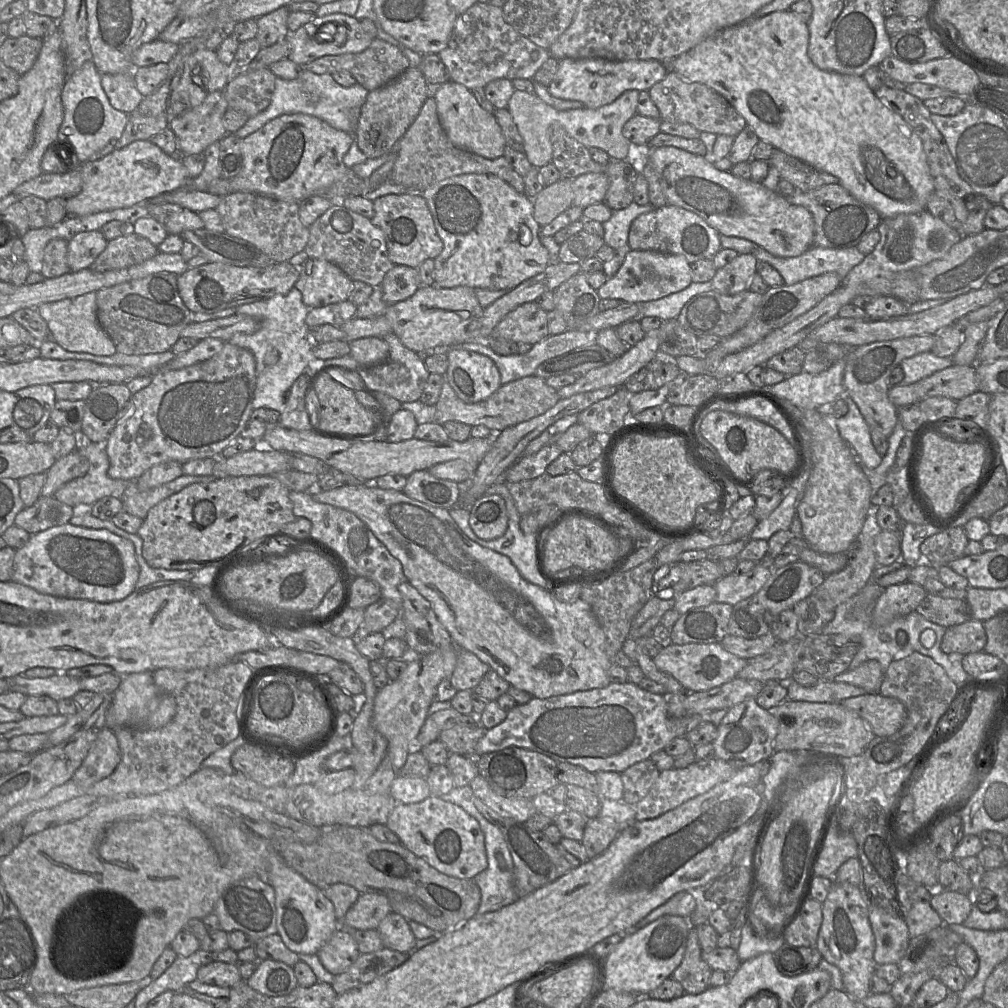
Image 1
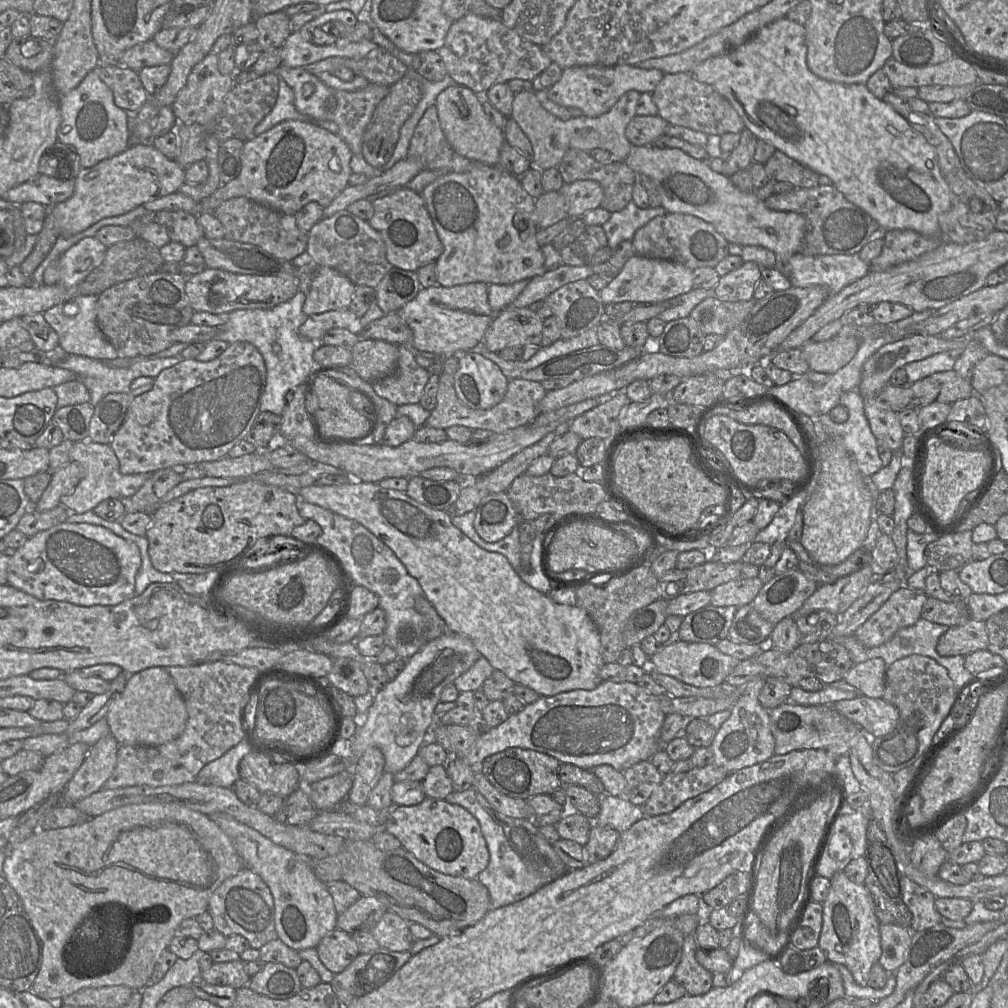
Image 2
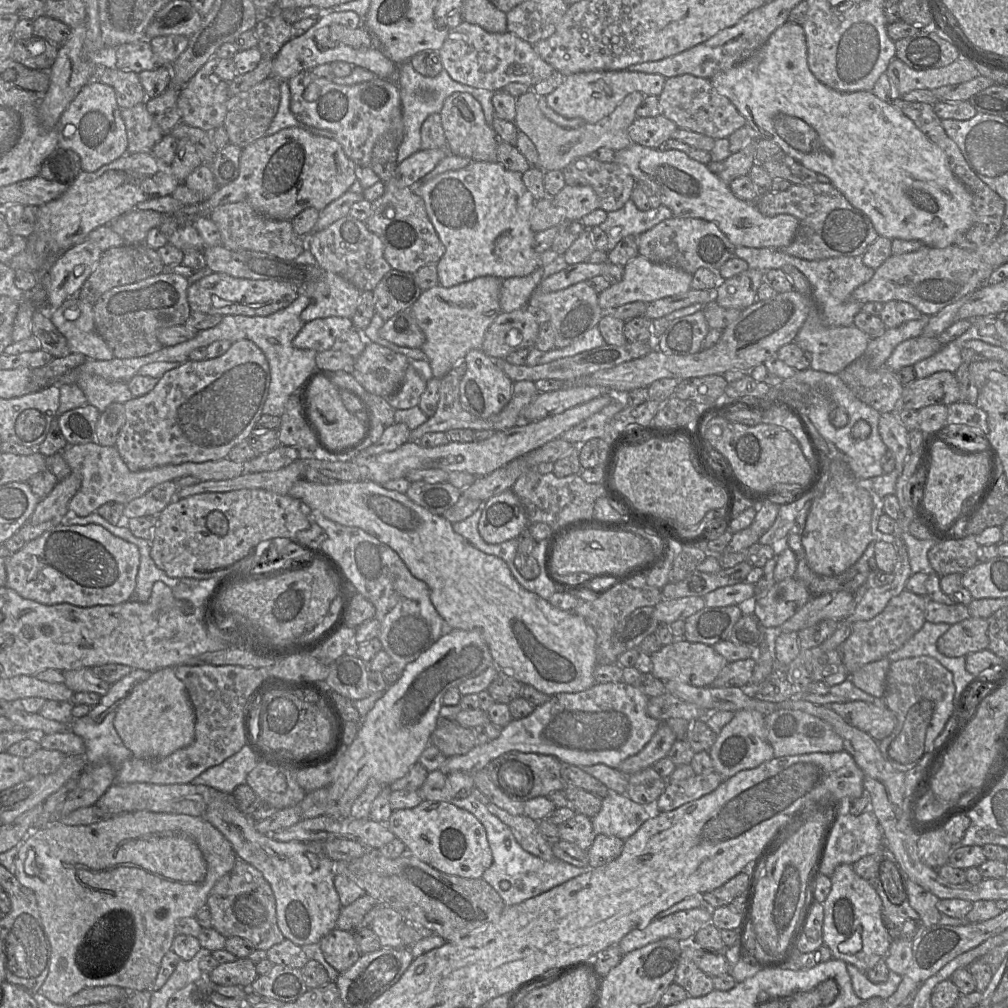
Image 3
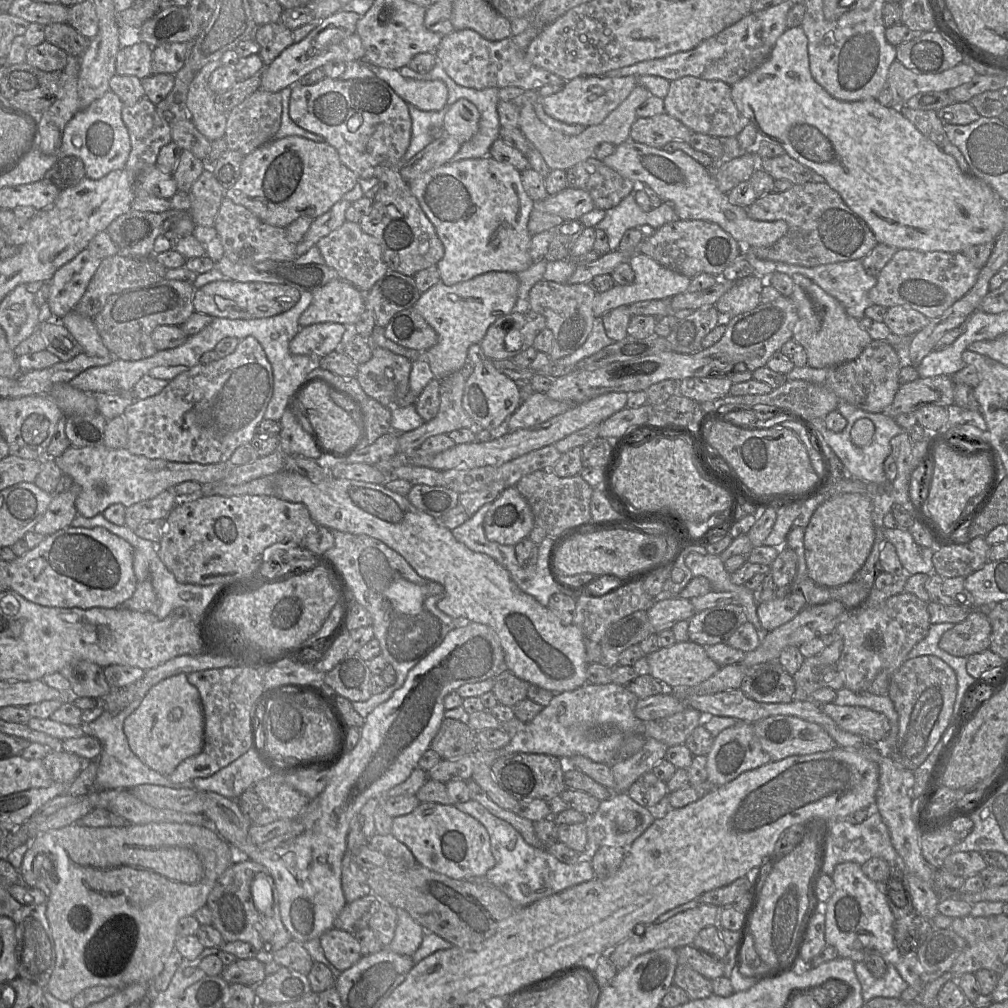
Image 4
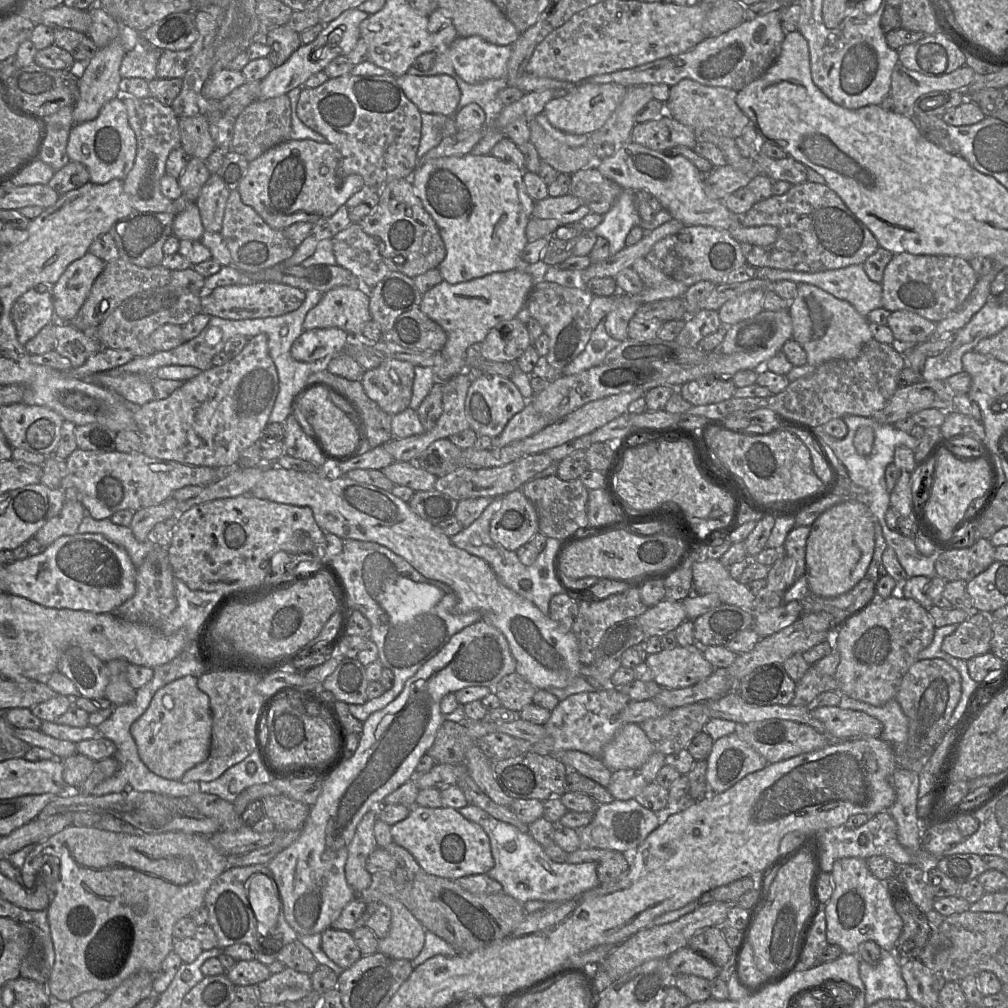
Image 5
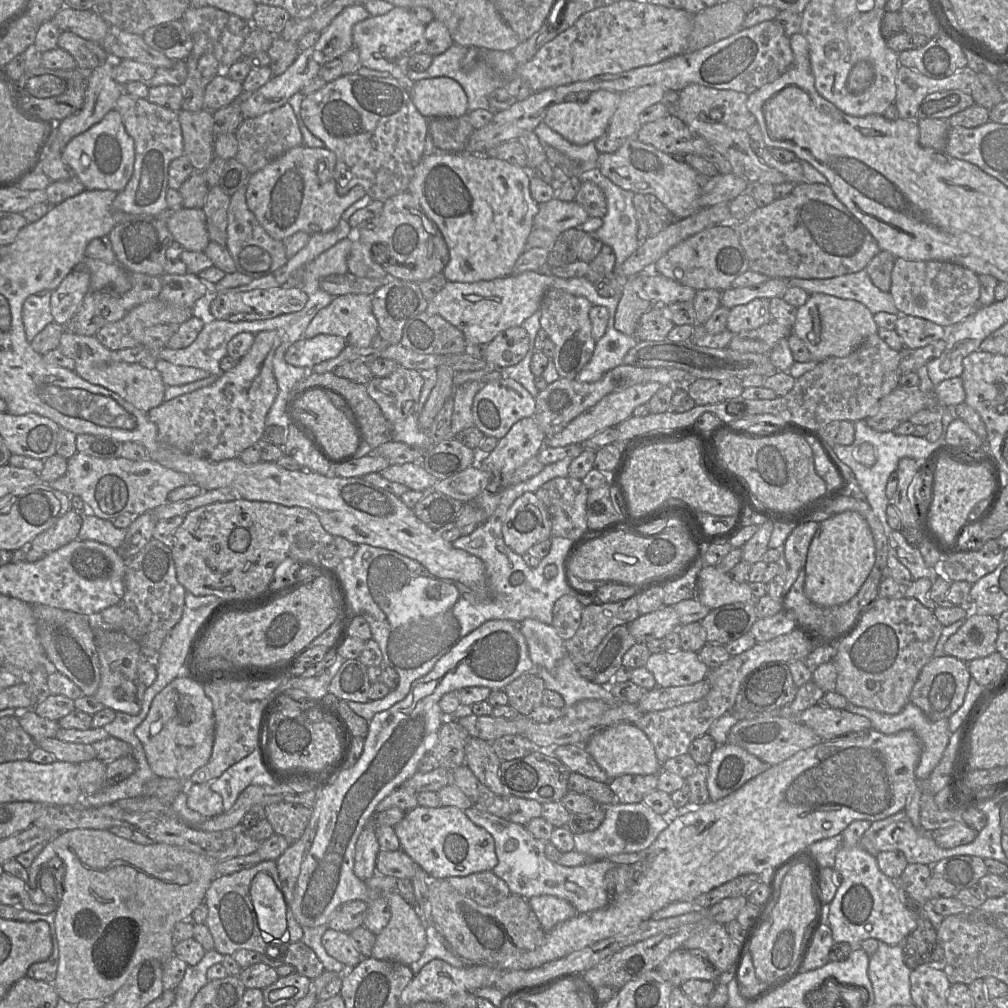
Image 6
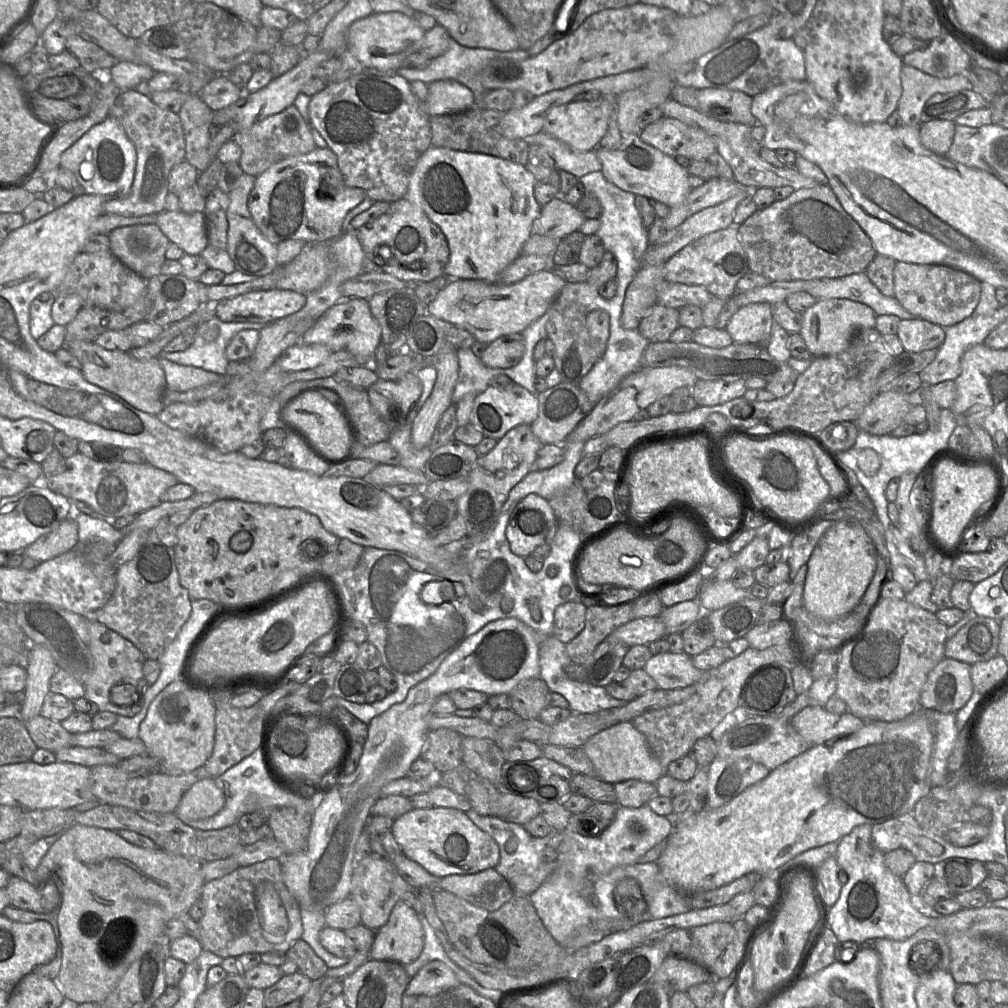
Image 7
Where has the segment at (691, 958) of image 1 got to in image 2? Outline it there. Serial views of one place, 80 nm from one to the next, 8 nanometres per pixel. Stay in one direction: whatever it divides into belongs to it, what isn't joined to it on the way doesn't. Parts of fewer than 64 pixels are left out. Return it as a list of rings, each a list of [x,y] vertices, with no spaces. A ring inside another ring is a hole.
[[[694,933],[684,938],[682,955],[672,980],[682,985],[687,995],[697,996],[707,993],[712,986],[712,973],[702,967],[695,958],[698,949]]]

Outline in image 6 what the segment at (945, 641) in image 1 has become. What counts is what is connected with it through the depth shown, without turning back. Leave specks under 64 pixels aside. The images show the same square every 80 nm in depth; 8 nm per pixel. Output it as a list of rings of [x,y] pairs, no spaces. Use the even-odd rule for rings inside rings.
[[[970,612],[964,624],[944,644],[947,655],[964,662],[996,652],[997,617]]]

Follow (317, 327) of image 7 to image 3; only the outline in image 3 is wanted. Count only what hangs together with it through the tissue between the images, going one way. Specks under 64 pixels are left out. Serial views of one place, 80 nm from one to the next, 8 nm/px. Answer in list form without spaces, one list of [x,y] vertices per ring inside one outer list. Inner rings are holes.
[[[327,271],[316,282],[310,283],[303,293],[310,299],[309,305],[301,312],[304,323],[328,317],[352,318],[361,296],[361,291],[352,283],[340,275]]]

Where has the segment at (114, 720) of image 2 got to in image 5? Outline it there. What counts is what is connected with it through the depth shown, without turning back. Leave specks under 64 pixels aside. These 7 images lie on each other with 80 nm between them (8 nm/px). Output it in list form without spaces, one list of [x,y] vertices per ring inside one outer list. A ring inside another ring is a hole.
[[[194,676],[179,678],[156,691],[146,711],[130,726],[144,765],[156,775],[174,781],[180,781],[188,770],[208,758],[211,730],[209,698],[199,690]]]

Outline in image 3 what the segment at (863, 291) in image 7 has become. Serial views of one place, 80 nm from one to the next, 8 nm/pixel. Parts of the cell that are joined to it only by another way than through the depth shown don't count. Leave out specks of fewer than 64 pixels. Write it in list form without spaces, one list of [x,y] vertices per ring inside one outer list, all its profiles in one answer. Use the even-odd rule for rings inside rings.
[[[784,252],[784,261],[806,276],[811,285],[812,299],[827,325],[834,327],[853,325],[854,317],[861,311],[864,303],[855,300],[852,293],[857,287],[868,282],[875,271],[863,263],[862,256],[842,256],[810,261]]]

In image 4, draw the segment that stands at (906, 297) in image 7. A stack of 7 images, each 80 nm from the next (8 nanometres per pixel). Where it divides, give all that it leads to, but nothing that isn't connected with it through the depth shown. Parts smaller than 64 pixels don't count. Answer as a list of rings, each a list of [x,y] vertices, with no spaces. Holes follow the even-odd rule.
[[[898,249],[878,275],[876,285],[869,291],[869,298],[873,304],[885,308],[901,305],[912,308],[929,319],[937,318],[974,286],[980,270],[962,252]]]

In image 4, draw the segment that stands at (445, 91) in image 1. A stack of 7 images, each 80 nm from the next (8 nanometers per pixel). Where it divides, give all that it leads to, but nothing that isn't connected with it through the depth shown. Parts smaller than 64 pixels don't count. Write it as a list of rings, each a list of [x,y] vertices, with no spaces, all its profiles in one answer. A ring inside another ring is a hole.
[[[459,99],[449,106],[443,122],[445,134],[456,138],[460,143],[468,142],[479,130],[480,112],[476,105],[467,99]]]

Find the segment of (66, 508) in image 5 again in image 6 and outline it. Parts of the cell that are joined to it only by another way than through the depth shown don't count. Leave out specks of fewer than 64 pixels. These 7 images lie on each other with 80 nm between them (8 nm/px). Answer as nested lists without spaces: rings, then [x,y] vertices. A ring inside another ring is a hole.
[[[71,508],[52,527],[38,534],[30,547],[45,554],[53,552],[78,539],[81,525],[81,513]]]

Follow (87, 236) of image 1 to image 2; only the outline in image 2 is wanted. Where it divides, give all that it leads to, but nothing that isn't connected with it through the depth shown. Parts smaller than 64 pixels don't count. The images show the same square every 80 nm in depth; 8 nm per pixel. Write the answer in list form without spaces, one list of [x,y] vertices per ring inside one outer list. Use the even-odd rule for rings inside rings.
[[[87,237],[69,248],[59,259],[59,281],[66,286],[77,286],[100,265],[107,247],[96,237]]]

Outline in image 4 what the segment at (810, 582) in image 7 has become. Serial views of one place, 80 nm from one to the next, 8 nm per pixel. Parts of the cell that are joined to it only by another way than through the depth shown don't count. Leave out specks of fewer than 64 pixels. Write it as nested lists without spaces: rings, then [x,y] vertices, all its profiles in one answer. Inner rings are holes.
[[[844,493],[821,504],[804,534],[804,550],[810,578],[820,586],[836,587],[850,582],[866,562],[875,539],[872,501],[855,493]]]

